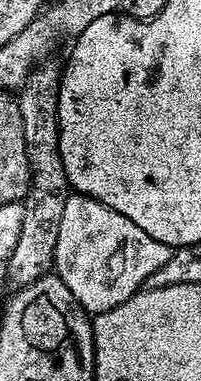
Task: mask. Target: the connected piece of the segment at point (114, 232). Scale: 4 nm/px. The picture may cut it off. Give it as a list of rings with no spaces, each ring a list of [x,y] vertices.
[[[74,191],[68,203],[64,203],[64,219],[60,219],[60,239],[56,239],[53,268],[86,312],[97,315],[139,292],[150,276],[168,263],[171,252],[171,246],[152,239],[148,231],[136,227],[136,223],[120,215],[120,211],[100,208],[94,197]]]

